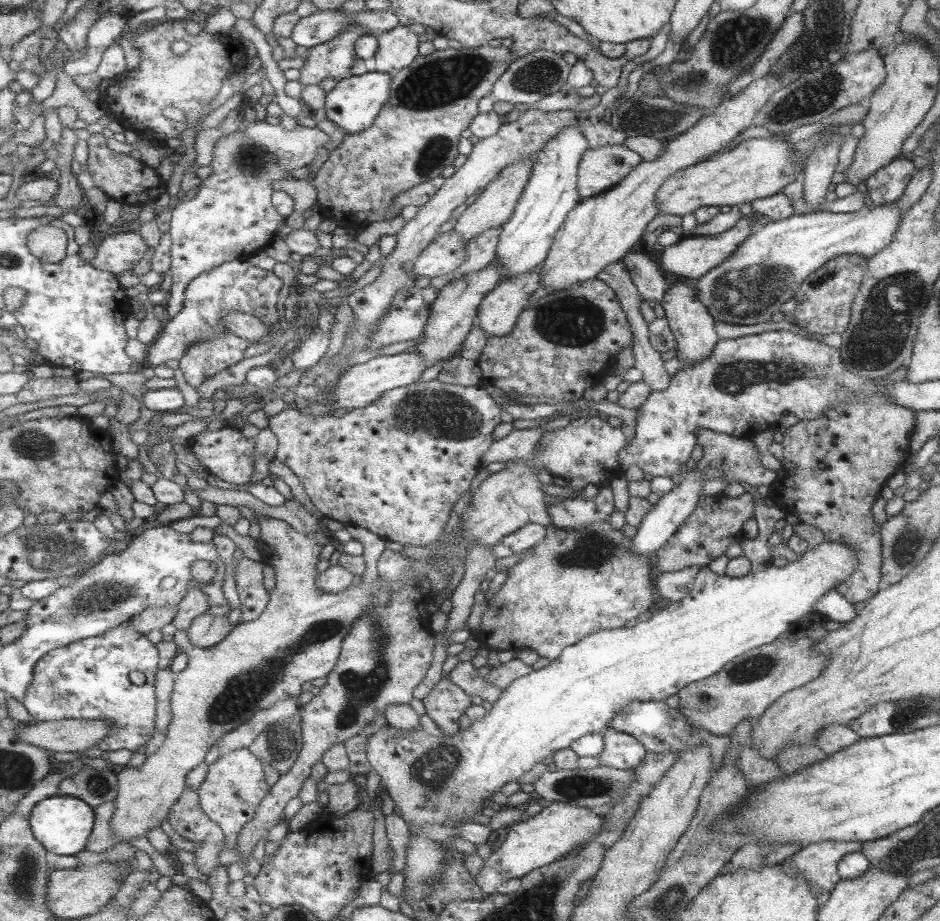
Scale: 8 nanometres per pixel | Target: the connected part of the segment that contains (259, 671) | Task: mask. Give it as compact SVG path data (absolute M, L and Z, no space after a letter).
M259 517L260 540L263 542L261 556L265 565L273 567L276 584L270 595L270 603L265 612L254 622L235 626L231 635L217 646L201 648L190 644L184 652L188 656L185 669L177 674L175 688L171 697L173 720L165 732L165 741L154 754L146 758L145 763L137 767L118 770L117 807L112 827L120 842L129 842L129 838L146 836L148 830L161 826L167 820L172 806L180 800L187 788L188 775L205 762L207 752L227 733L249 722L258 712L267 710L282 700L298 697L305 682L328 676L340 661L342 646L356 625L357 618L363 618L376 604L375 593L364 583L350 586L337 594L324 592L316 583L315 565L319 562L317 552L329 543L323 534L303 535L295 531L287 522Z

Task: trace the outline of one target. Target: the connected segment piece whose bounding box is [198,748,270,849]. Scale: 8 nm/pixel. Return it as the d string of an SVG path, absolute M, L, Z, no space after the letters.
M247 748L227 752L209 767L207 779L198 790L203 810L223 829L227 841L225 847L228 849L238 848L238 836L244 826L254 819L257 808L269 794L270 787L263 764Z

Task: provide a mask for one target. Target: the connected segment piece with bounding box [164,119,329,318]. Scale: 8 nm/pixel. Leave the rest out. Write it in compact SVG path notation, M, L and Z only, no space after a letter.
M256 120L250 123L244 131L233 132L219 139L213 150L213 160L210 169L212 174L203 180L203 185L189 201L183 201L175 206L170 218L170 235L172 236L172 286L164 302L168 314L173 318L183 311L186 290L188 286L204 272L214 270L224 262L246 258L264 250L272 238L277 235L280 224L285 218L273 204L272 182L292 178L291 170L301 169L315 160L317 150L329 143L329 136L317 127L297 125L295 129L287 130L282 125Z

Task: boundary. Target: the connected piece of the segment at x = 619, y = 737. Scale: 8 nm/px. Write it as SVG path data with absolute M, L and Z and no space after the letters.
M609 727L604 730L603 735L606 747L604 753L599 756L601 766L635 770L649 753L638 738L633 738L626 732Z

